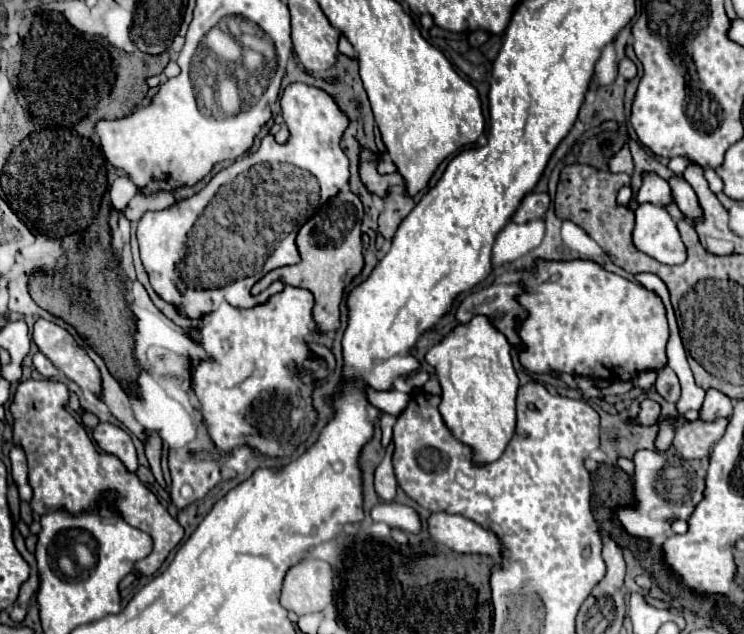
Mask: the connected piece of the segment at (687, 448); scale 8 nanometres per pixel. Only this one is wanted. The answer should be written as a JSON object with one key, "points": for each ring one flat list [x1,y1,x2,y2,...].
{"points":[[718,419,714,423,686,421,682,423,680,435,676,435,676,449,682,451,684,459,706,459,710,455,712,443,720,439,728,425,728,419]]}

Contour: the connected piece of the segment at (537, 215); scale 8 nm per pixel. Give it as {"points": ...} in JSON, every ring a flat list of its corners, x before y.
{"points":[[528,193,522,203,518,205,512,221,516,223,526,223,526,221,532,221,532,219,542,219,546,209,550,205,550,197,548,193]]}

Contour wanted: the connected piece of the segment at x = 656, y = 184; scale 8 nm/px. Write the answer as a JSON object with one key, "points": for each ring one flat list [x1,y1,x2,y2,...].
{"points":[[646,175,644,183,640,187,638,201,640,201,640,205,642,203,652,203,652,205,668,207,668,205,674,203,674,195,672,195,670,185,664,179,660,179,658,175]]}

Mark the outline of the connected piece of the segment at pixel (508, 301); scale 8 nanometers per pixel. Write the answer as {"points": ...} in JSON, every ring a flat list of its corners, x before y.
{"points":[[494,285,470,293,456,309,456,319,466,323,472,315,486,315,498,331,502,331,514,347,520,347,516,335,516,319,524,319,526,311,516,303,516,295,522,291,520,285]]}

